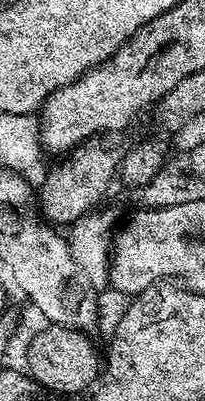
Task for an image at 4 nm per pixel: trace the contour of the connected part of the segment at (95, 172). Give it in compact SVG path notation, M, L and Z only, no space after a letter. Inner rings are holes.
M91 140L72 150L62 161L56 165L44 180L38 192L39 209L43 217L53 225L71 225L80 217L89 214L107 192L118 170L118 156L96 140Z

